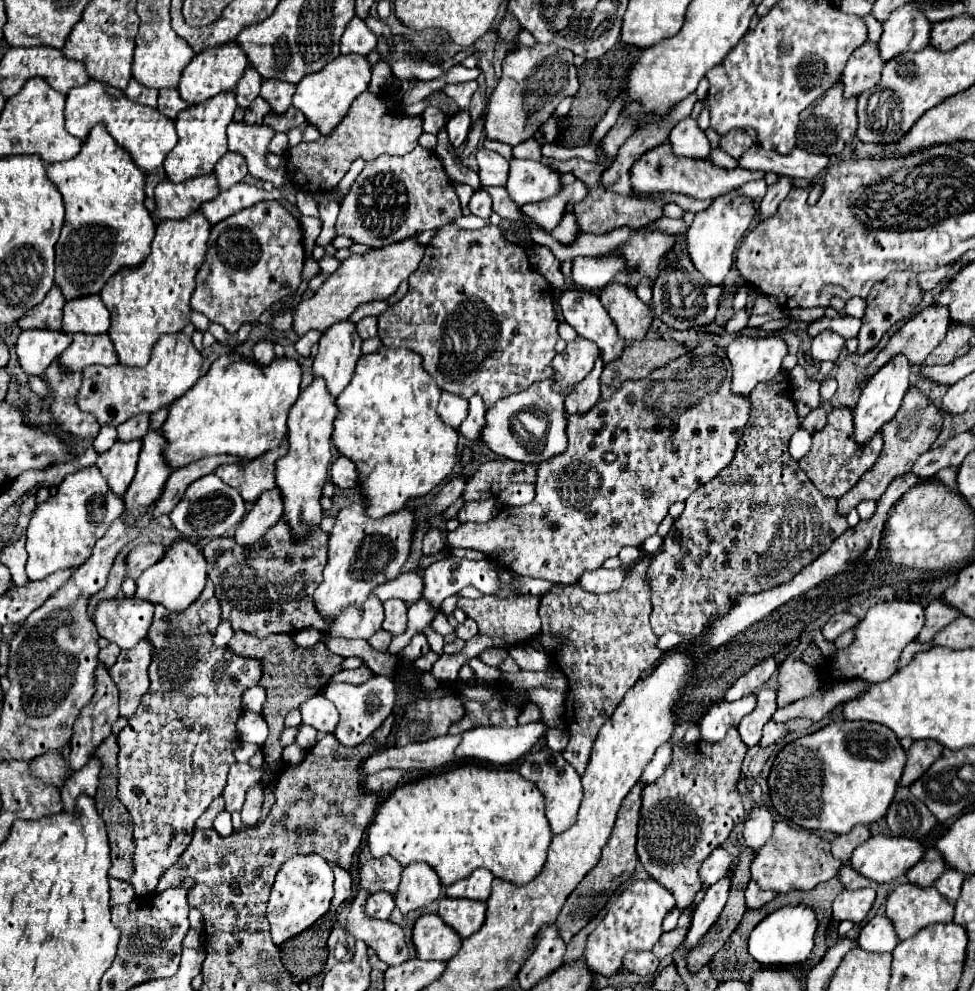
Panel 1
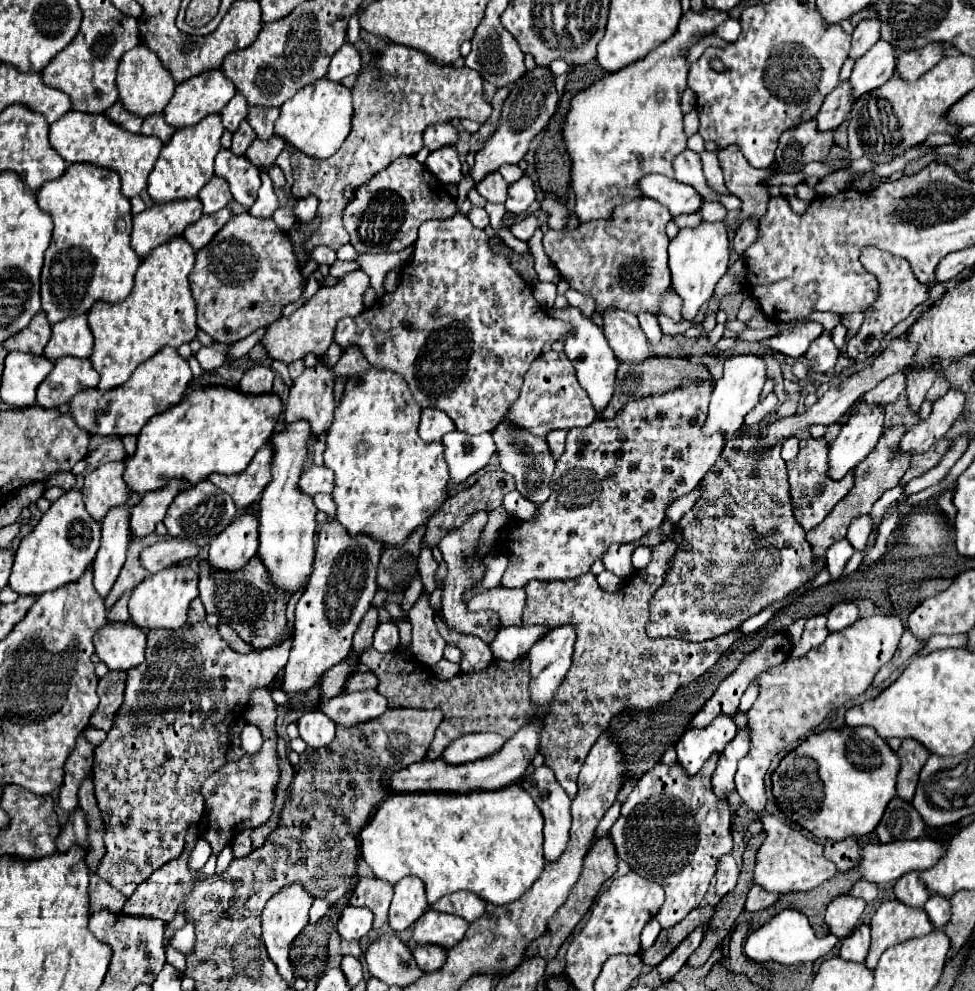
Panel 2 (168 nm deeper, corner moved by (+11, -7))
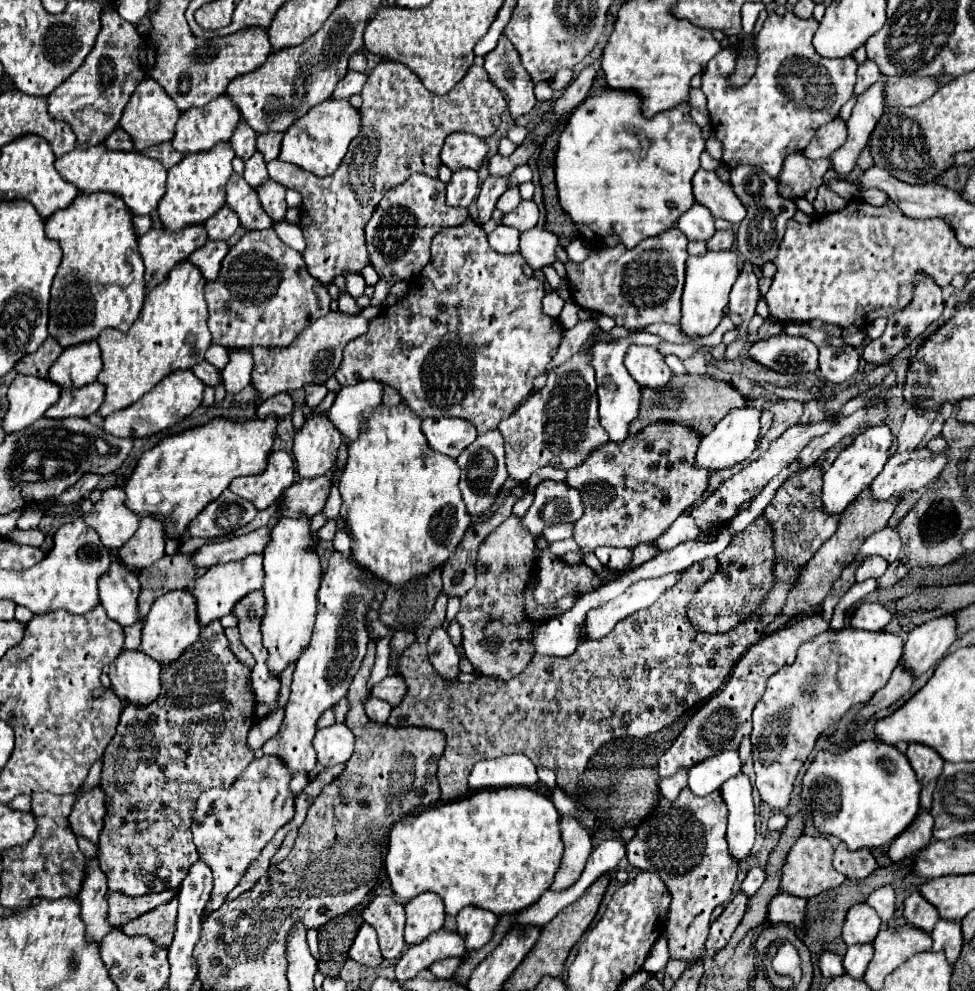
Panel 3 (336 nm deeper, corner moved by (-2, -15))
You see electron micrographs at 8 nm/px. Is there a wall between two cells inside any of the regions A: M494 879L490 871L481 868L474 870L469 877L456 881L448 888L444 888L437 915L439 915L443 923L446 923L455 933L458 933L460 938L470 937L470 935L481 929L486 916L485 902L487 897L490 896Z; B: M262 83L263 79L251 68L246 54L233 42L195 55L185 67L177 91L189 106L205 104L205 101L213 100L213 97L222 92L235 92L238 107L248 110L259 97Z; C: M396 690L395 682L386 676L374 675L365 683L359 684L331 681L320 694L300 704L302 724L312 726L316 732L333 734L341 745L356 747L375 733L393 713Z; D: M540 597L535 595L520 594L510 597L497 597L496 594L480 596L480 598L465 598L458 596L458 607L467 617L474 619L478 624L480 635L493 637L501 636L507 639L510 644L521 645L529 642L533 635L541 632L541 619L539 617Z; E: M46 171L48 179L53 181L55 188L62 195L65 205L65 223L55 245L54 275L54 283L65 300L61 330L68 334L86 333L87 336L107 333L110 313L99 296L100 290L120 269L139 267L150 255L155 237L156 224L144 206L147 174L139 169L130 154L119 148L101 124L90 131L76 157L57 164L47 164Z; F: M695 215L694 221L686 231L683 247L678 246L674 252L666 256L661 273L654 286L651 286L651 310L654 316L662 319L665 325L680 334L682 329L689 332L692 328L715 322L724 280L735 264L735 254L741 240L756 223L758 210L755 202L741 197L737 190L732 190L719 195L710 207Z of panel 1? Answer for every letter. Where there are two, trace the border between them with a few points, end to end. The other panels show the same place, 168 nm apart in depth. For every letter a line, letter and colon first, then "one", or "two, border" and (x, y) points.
A: two, border (443, 895), (464, 898), (484, 902)
B: two, border (248, 64), (237, 82), (235, 91)
C: two, border (320, 694), (327, 698), (338, 712), (338, 722), (333, 733)
D: one
E: two, border (98, 294), (79, 296), (76, 299), (65, 302)
F: two, border (683, 246), (689, 260), (702, 278), (710, 285), (722, 286)

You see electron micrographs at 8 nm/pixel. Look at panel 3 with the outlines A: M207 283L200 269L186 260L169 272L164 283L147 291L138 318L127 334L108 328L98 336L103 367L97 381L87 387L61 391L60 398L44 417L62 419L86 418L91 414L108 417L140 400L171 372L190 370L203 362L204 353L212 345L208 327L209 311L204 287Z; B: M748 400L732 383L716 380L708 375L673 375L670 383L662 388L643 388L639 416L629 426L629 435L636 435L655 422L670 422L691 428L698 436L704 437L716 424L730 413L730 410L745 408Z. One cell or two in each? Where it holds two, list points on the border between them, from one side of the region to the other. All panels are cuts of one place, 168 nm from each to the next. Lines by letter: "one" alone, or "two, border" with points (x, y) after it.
A: two, border (96, 381), (104, 389), (103, 400), (97, 409), (97, 413)
B: one

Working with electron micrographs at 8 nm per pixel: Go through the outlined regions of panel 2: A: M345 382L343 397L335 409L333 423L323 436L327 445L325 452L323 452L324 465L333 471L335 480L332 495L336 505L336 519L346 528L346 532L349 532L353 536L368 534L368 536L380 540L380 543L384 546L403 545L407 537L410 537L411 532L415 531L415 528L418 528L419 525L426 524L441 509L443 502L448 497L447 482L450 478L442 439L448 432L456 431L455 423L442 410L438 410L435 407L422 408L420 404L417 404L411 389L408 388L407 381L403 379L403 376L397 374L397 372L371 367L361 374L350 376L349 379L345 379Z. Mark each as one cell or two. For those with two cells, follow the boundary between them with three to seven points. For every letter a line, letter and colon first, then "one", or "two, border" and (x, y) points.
A: two, border (422, 408), (419, 412), (418, 435), (427, 442), (441, 441)

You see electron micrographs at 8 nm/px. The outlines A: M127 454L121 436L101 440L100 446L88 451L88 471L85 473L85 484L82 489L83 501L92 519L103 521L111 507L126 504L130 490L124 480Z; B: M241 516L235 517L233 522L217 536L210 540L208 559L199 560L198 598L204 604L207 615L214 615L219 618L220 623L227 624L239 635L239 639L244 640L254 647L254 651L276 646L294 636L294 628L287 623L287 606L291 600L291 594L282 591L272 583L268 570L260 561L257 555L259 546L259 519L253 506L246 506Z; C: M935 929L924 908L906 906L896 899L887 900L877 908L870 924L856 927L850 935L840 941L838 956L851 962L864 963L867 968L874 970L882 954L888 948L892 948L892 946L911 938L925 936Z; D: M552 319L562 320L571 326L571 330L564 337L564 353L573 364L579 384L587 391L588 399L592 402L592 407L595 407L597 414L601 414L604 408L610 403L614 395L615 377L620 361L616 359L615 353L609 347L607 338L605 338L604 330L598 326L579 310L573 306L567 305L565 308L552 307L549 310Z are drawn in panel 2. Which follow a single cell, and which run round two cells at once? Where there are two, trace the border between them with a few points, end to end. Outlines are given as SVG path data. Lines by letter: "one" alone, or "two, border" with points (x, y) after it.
A: two, border (124, 461), (106, 461), (88, 471)
B: two, border (256, 555), (253, 555), (237, 570), (214, 570), (207, 561), (208, 559)
C: two, border (869, 925), (870, 944), (864, 962)
D: one

